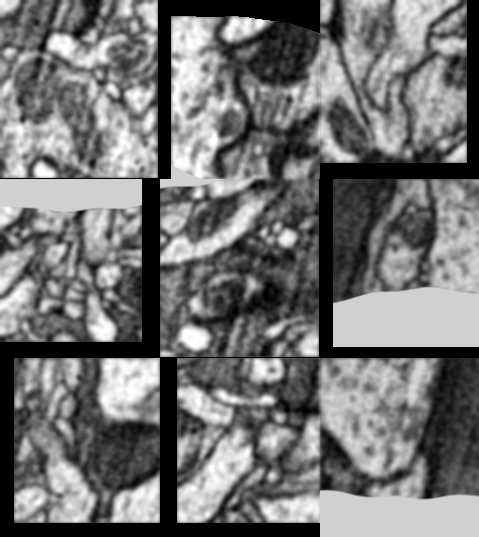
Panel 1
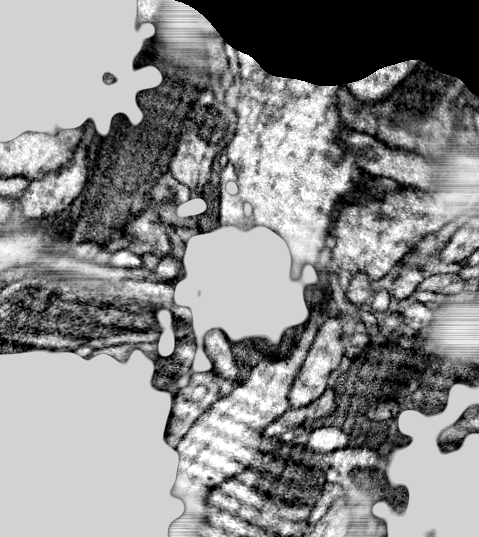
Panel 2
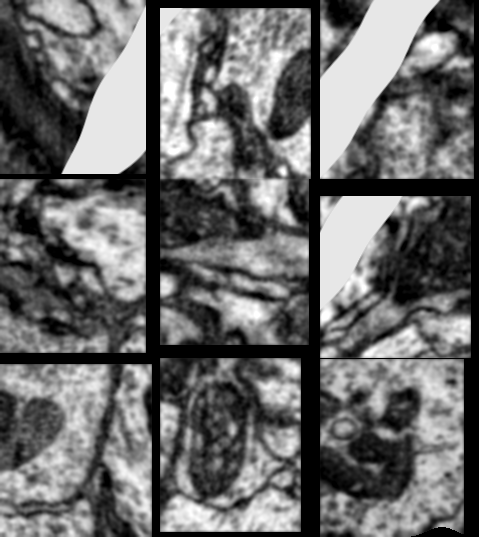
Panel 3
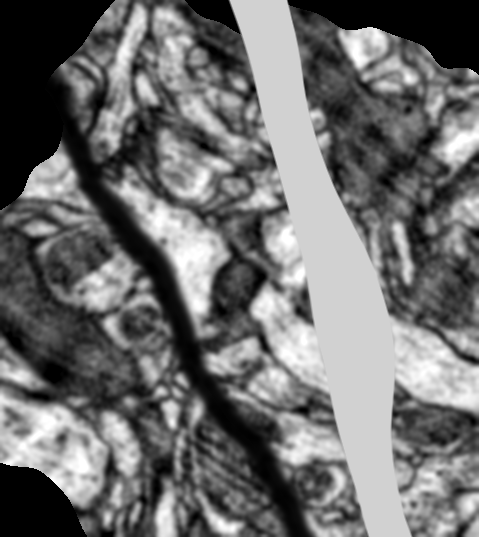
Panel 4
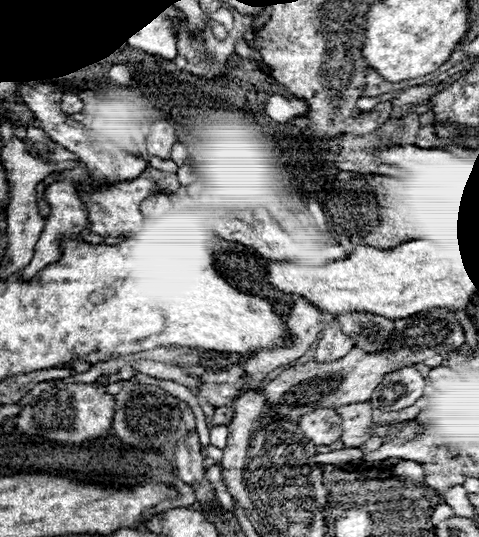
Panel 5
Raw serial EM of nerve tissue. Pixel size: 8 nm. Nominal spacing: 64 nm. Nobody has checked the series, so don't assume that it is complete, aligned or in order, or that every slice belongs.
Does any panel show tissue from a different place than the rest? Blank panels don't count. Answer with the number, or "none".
3

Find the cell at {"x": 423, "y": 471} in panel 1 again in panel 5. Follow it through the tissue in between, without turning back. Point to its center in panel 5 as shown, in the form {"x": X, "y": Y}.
{"x": 183, "y": 527}

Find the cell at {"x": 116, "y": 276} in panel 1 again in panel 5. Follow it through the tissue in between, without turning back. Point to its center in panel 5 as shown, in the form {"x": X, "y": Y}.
{"x": 161, "y": 138}

